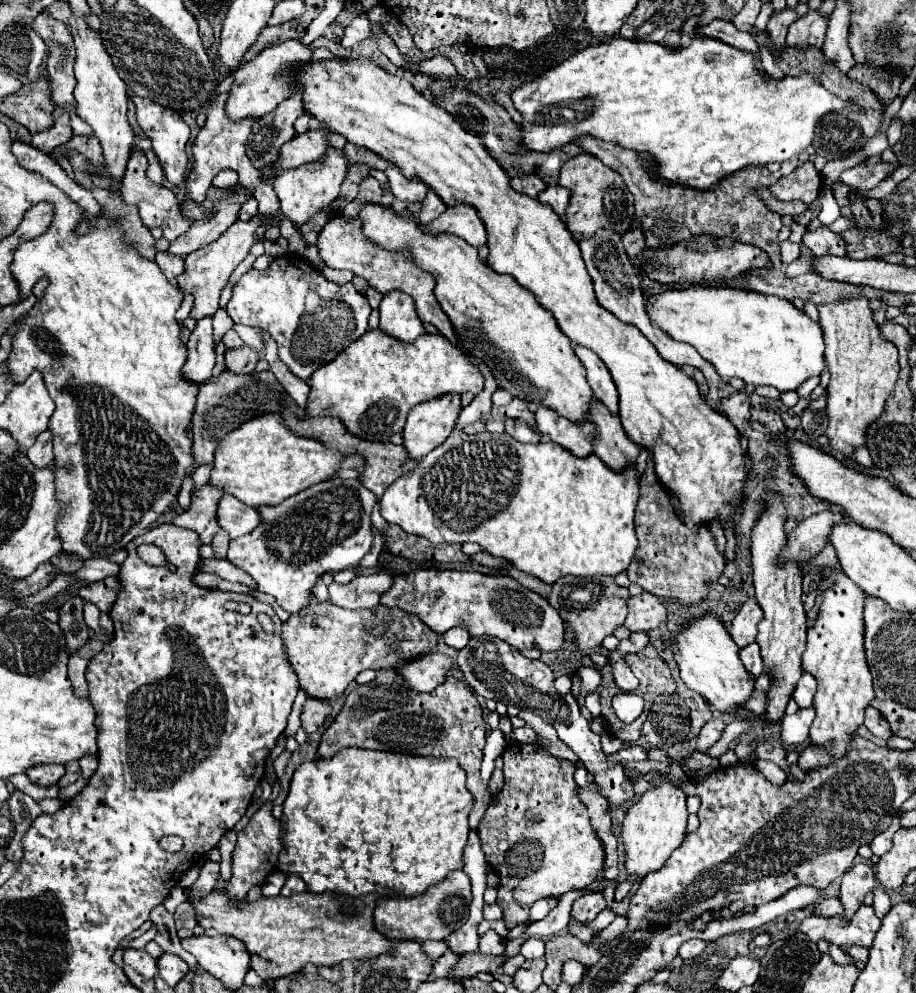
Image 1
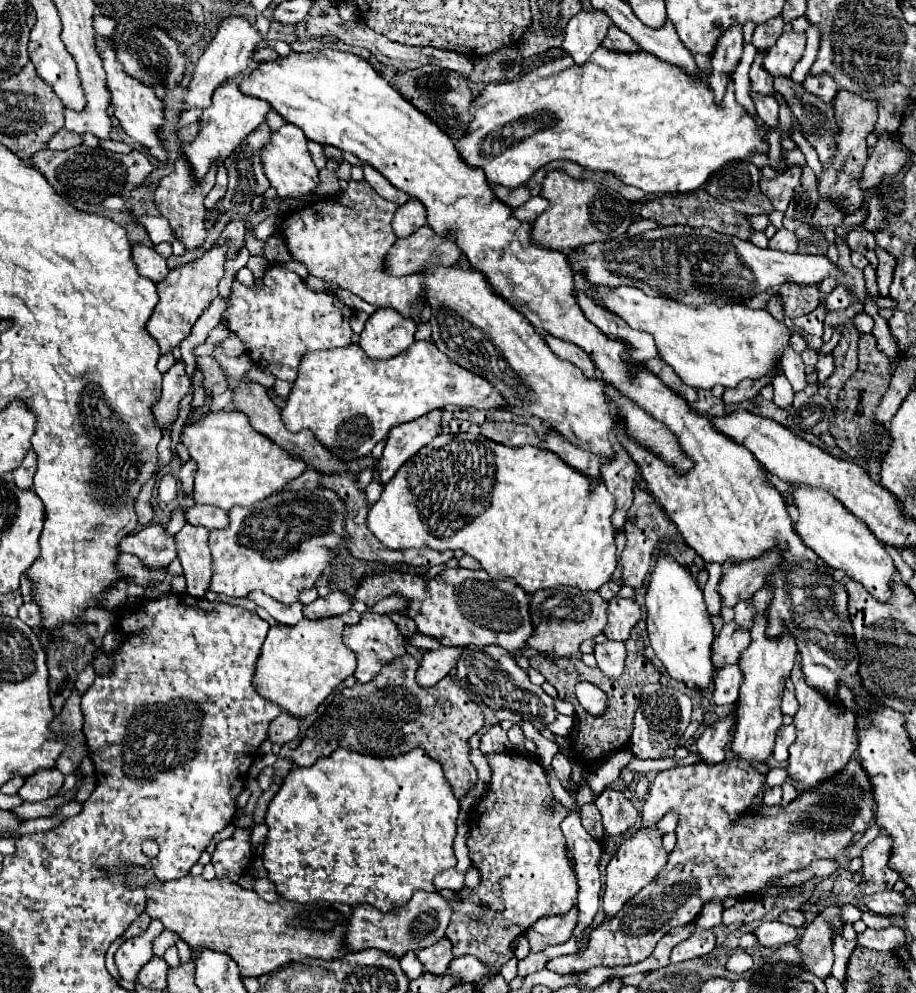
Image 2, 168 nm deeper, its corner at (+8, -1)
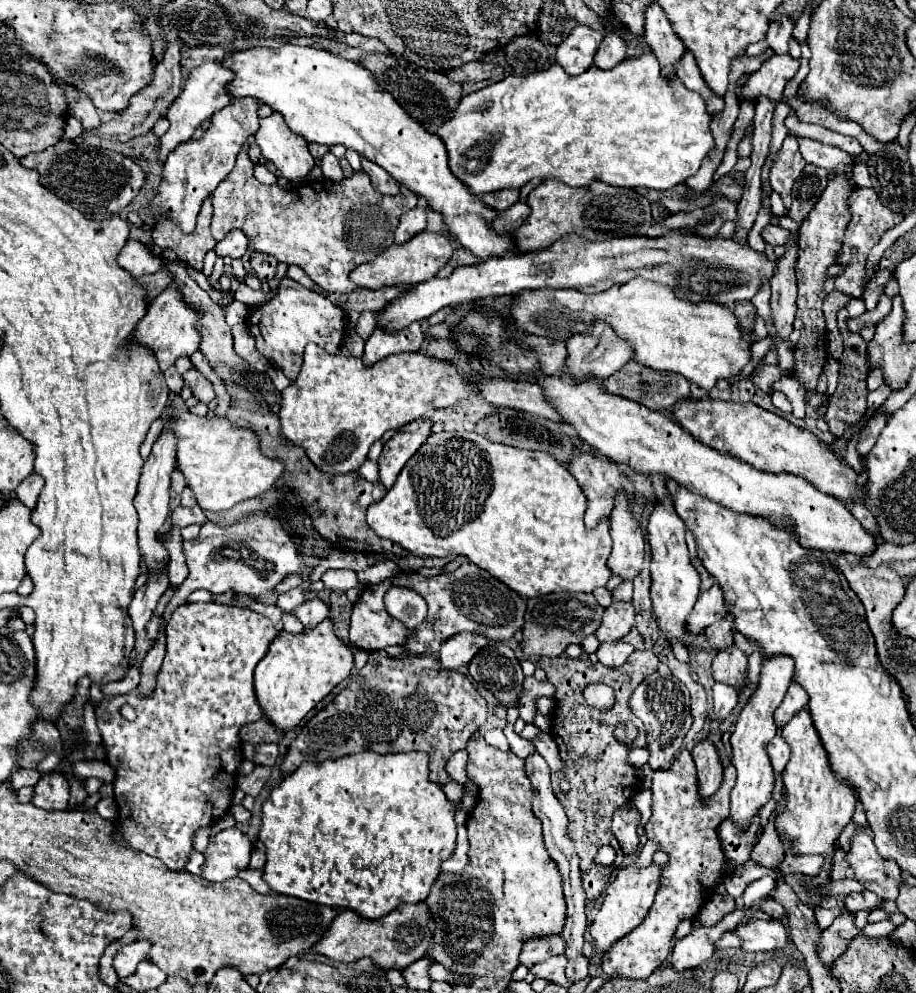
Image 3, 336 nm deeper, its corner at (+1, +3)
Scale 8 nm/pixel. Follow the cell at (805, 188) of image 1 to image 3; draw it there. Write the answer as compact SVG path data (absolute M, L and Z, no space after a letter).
M788 135L770 169L770 185L776 193L780 193L786 209L792 203L792 187L794 187L794 181L798 179L798 175L802 173L804 165L806 165L806 161L802 159L802 155L798 151L798 139L794 135Z

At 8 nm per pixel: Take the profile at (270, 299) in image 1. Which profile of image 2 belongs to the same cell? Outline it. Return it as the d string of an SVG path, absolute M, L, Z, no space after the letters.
M271 265L261 283L253 283L251 287L235 279L229 305L223 313L229 331L245 341L255 365L289 383L297 379L301 359L307 353L345 347L351 343L351 317L353 309L347 307L341 297L329 291L309 289L305 281L285 265Z

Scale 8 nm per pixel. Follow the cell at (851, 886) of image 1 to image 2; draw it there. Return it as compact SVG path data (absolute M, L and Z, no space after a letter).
M829 903L813 923L805 927L803 937L797 947L807 955L801 967L793 969L793 977L801 973L801 969L813 971L817 977L827 977L833 967L833 937L843 931L841 905Z

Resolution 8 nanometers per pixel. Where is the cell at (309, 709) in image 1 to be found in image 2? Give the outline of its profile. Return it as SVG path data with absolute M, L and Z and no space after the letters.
M281 711L273 725L269 725L269 739L273 743L289 743L299 735L299 727L301 727L299 717Z

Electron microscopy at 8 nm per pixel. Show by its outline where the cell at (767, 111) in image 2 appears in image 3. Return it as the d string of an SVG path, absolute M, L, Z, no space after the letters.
M798 137L798 143L800 143L800 153L806 159L806 163L824 167L830 175L834 175L834 173L852 175L854 161L846 151L832 147L832 145L824 145L814 139L804 139L804 137Z

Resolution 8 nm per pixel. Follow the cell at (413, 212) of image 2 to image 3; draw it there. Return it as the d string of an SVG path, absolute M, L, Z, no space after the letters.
M414 207L400 217L400 225L394 231L394 243L402 245L424 229L426 229L426 209Z

